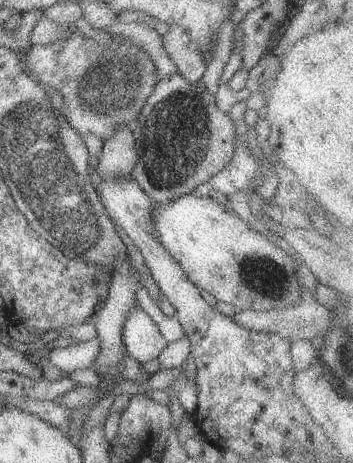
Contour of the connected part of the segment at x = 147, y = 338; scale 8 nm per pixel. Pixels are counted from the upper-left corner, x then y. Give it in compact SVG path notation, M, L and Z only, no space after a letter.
M138 304L129 310L123 322L123 344L127 356L141 365L159 357L167 343L159 333L157 324Z

